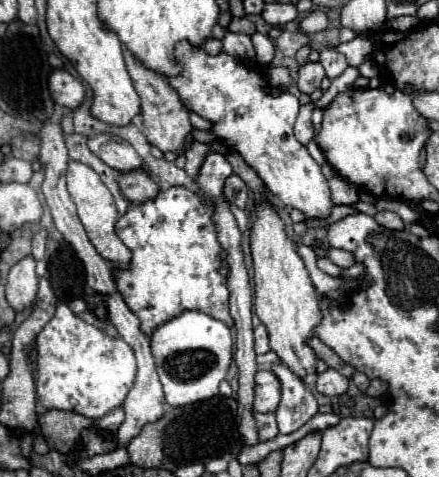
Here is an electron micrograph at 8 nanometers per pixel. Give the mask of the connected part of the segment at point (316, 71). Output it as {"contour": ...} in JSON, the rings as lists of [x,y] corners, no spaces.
{"contour":[[[306,61],[300,69],[298,69],[298,89],[302,91],[302,93],[312,93],[314,89],[318,89],[320,87],[320,81],[324,79],[324,69],[322,69],[322,65],[316,61],[316,63],[312,63],[312,61]]]}

